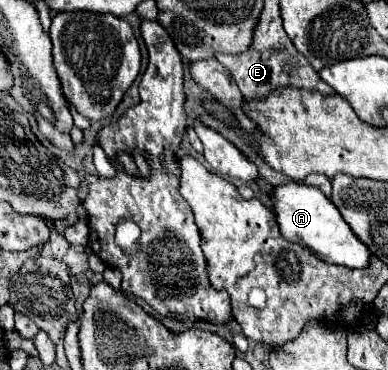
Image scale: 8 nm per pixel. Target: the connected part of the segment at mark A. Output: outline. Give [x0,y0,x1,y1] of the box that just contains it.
[271,181,371,267]

